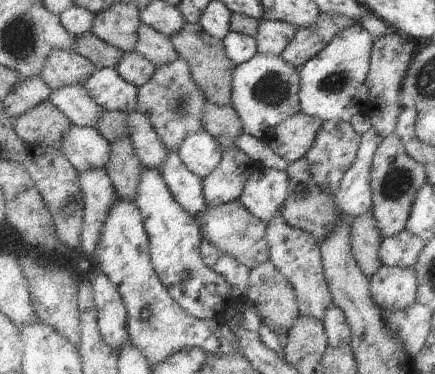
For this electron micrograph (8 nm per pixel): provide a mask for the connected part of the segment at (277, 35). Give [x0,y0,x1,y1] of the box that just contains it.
[257,19,297,55]

